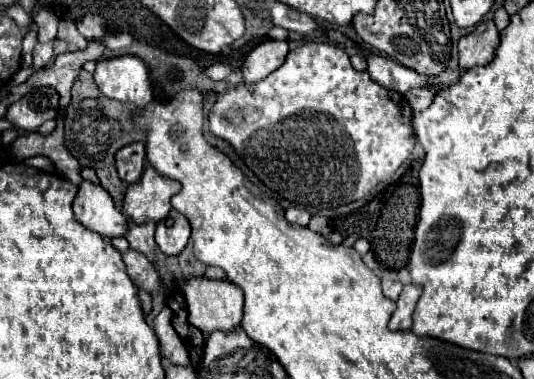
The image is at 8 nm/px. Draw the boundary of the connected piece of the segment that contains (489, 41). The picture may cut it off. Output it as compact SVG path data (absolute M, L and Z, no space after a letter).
M480 22L470 34L460 38L460 68L474 68L494 60L496 48L500 46L500 32L494 22Z

